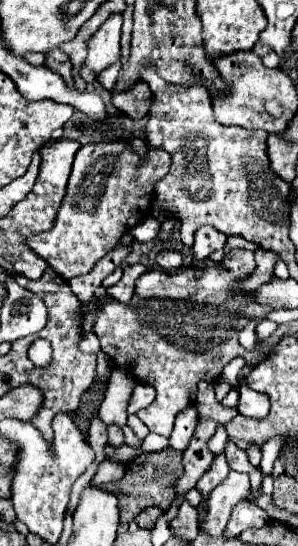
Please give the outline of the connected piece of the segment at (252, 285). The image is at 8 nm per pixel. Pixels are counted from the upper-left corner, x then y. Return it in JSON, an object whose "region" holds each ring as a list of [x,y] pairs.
{"region":[[[258,248],[256,250],[256,268],[248,276],[248,283],[244,283],[244,279],[242,280],[238,288],[239,291],[244,294],[254,294],[261,285],[267,283],[274,276],[274,264],[276,264],[276,260],[278,260],[278,254],[276,252]]]}

